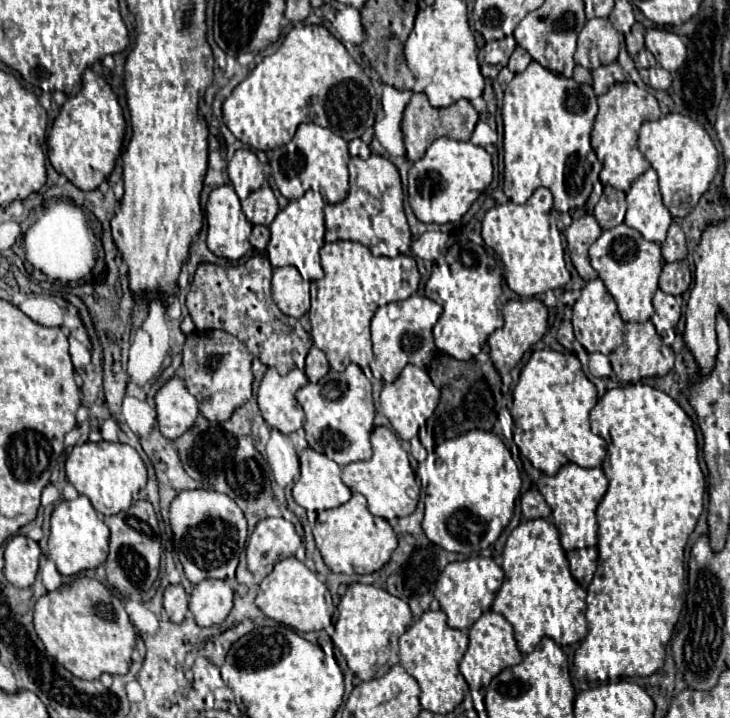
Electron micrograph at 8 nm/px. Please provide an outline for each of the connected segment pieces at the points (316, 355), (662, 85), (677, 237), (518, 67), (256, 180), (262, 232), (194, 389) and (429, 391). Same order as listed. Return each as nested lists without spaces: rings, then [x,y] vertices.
[[[312,347],[310,353],[308,353],[308,357],[306,357],[306,369],[304,369],[304,373],[310,379],[310,383],[320,381],[328,371],[330,371],[330,365],[328,365],[326,355],[320,349]]]
[[[656,65],[656,67],[652,67],[652,69],[648,69],[650,71],[650,79],[648,79],[648,85],[652,87],[652,89],[668,89],[670,87],[670,83],[672,83],[672,73],[670,71],[666,71],[666,69],[662,69],[660,65]]]
[[[672,223],[668,229],[668,237],[662,243],[662,257],[664,261],[682,261],[686,259],[686,237],[678,223]]]
[[[516,47],[514,53],[512,53],[512,57],[510,57],[508,69],[510,69],[512,73],[520,73],[520,71],[524,71],[524,69],[530,65],[530,61],[532,61],[532,57],[528,55],[528,51],[522,49],[522,47]]]
[[[240,149],[228,163],[228,177],[240,201],[244,201],[250,193],[258,191],[264,185],[262,163],[250,149]]]
[[[256,225],[254,231],[252,231],[252,235],[250,235],[252,247],[254,247],[256,251],[264,251],[266,245],[268,245],[268,241],[270,241],[270,231],[268,231],[268,227]]]
[[[194,331],[184,343],[184,385],[200,403],[200,413],[208,421],[228,421],[232,413],[252,397],[252,367],[250,353],[244,343],[226,331]]]
[[[408,364],[392,385],[384,385],[382,395],[380,395],[380,411],[392,423],[400,439],[412,439],[418,435],[419,427],[433,415],[439,401],[440,389],[430,381],[428,373],[424,369]]]

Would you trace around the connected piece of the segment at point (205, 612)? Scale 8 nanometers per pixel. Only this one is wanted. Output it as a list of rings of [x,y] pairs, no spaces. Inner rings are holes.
[[[222,579],[200,581],[190,594],[189,610],[200,627],[220,625],[232,609],[234,591]]]

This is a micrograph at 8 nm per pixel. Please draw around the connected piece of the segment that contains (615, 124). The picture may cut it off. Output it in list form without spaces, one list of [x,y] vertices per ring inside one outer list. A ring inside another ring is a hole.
[[[632,81],[612,85],[604,95],[598,97],[598,115],[592,127],[592,147],[602,161],[600,181],[616,189],[628,191],[636,177],[640,177],[648,167],[648,159],[638,149],[638,129],[644,121],[654,121],[660,117],[660,107],[656,97],[638,87]]]

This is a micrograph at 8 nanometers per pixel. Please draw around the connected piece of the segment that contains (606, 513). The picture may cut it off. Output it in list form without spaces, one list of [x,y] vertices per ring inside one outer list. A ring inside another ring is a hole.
[[[636,383],[636,385],[624,385],[606,391],[606,395],[596,403],[596,407],[590,411],[590,423],[592,429],[602,435],[608,443],[608,455],[602,463],[602,469],[608,477],[608,491],[602,497],[596,517],[598,517],[598,571],[594,573],[594,581],[588,587],[588,609],[586,609],[586,621],[588,621],[588,635],[578,647],[574,655],[574,667],[576,667],[576,677],[582,681],[590,683],[612,683],[627,677],[646,677],[656,673],[664,665],[664,655],[666,655],[666,643],[670,641],[672,629],[678,621],[678,615],[682,610],[682,595],[686,587],[686,572],[684,569],[684,550],[690,533],[696,527],[696,521],[704,509],[704,494],[706,491],[706,477],[700,469],[698,463],[698,441],[696,441],[696,431],[692,419],[682,411],[682,407],[664,391],[658,391],[650,385]]]

